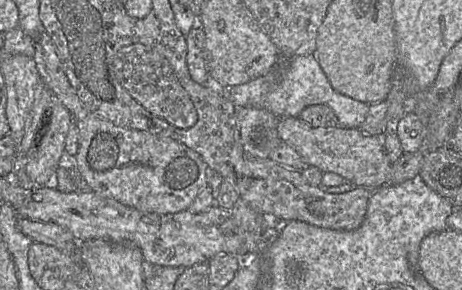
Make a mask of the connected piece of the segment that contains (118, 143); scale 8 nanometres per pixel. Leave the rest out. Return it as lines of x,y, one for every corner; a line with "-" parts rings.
47,32
34,40
34,48
34,60
40,71
45,71
46,86
55,100
69,110
78,129
78,151
73,167
85,189
142,212
174,214
187,211
201,189
207,186
209,168
201,156
176,140
122,128
91,113
71,86

